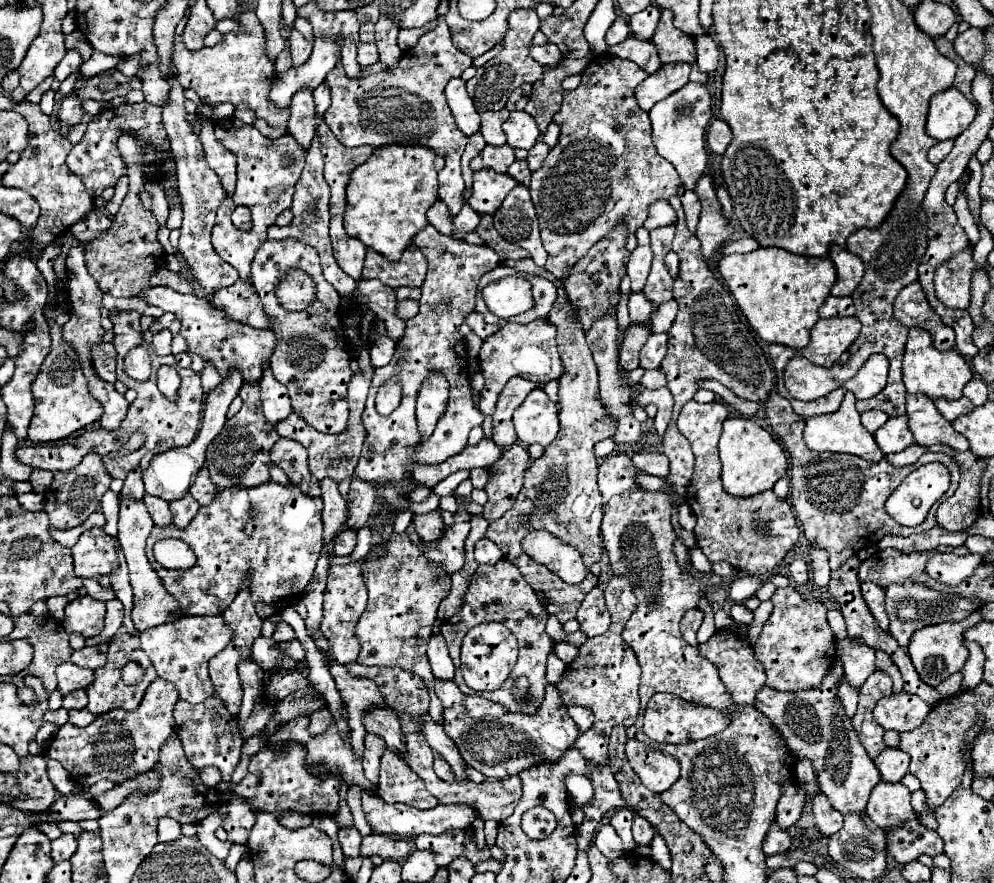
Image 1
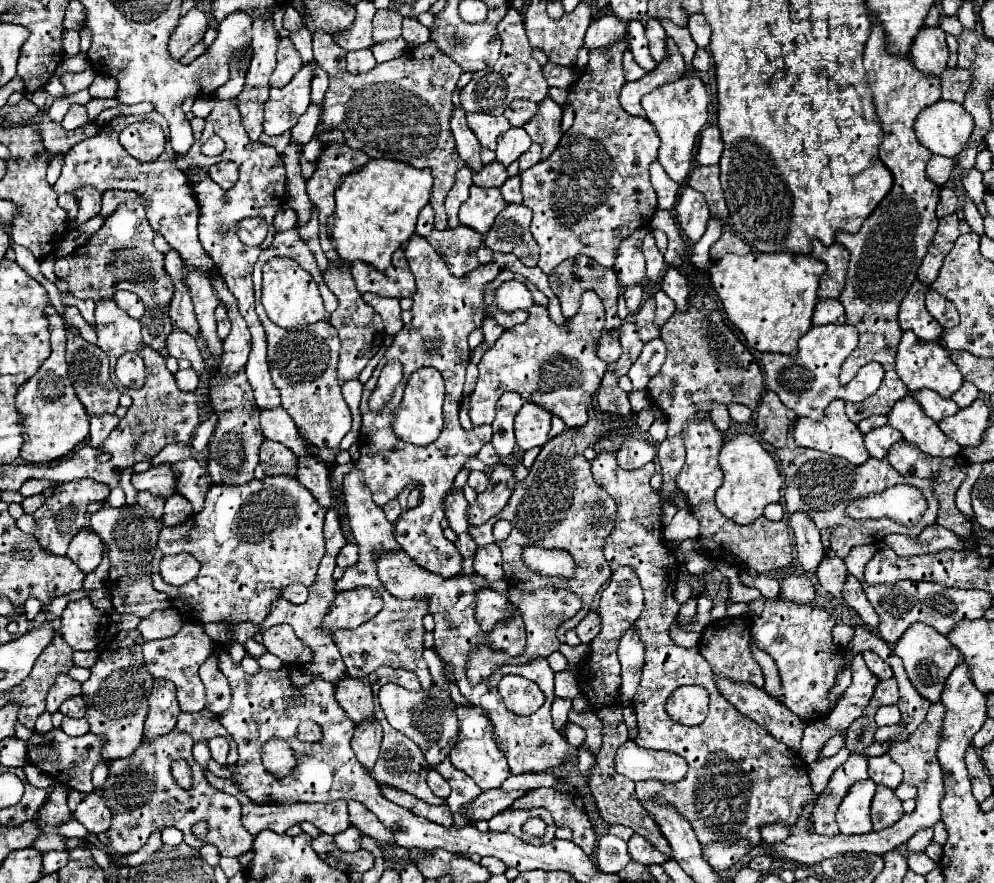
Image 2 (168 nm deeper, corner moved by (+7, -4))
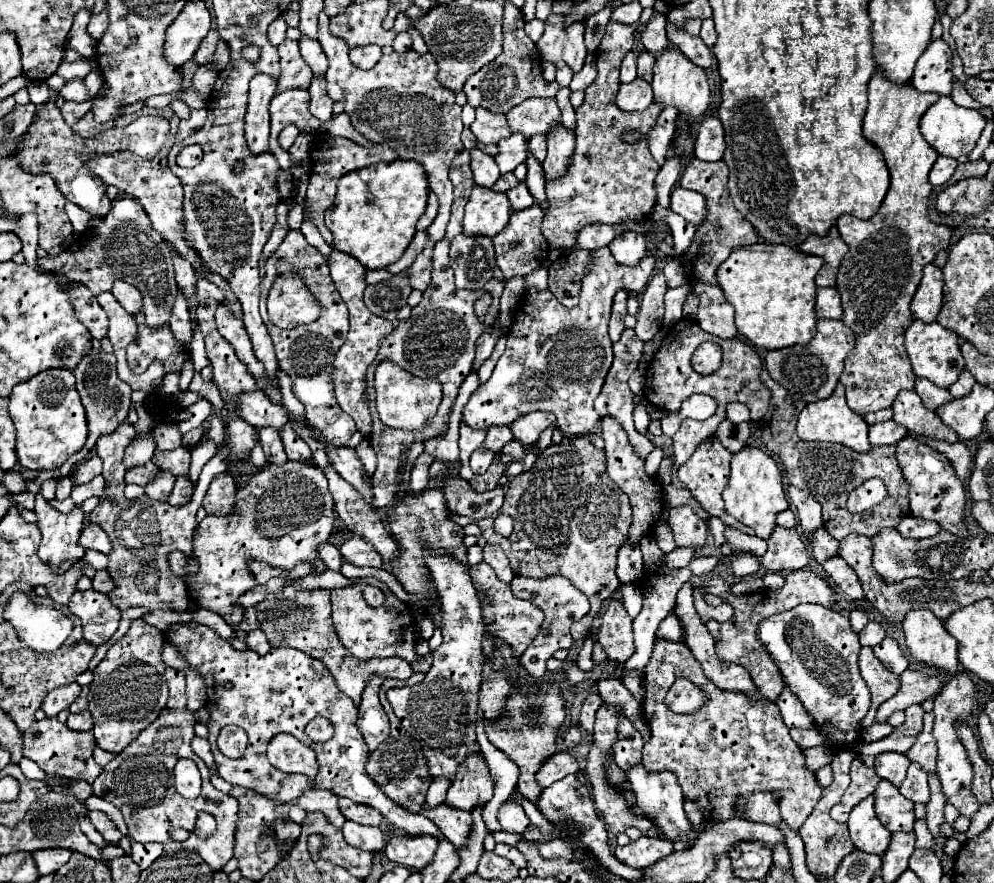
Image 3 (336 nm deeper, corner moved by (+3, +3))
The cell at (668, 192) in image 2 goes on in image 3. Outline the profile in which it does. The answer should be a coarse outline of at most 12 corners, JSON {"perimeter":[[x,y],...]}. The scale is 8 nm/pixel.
{"perimeter":[[664,109],[648,133],[648,147],[662,165],[674,135],[674,109]]}

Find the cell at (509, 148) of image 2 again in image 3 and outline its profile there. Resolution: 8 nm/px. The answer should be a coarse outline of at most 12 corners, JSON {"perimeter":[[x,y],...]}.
{"perimeter":[[514,133],[498,143],[502,175],[526,161],[526,137]]}

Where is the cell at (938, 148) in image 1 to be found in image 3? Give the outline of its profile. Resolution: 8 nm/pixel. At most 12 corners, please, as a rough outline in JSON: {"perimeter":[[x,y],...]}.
{"perimeter":[[938,157],[930,171],[934,187],[944,185],[958,163],[950,157]]}

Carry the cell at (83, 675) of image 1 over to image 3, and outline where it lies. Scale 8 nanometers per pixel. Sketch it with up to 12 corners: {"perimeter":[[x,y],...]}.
{"perimeter":[[78,683],[58,687],[46,695],[40,709],[56,717],[80,693]]}

